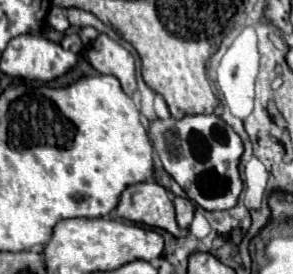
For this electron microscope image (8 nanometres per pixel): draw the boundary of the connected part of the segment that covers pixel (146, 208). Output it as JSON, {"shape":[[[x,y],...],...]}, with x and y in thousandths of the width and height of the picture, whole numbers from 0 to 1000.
{"shape":[[[481,664],[427,686],[399,752],[399,788],[570,839],[597,869],[618,861],[584,708],[536,664]]]}

